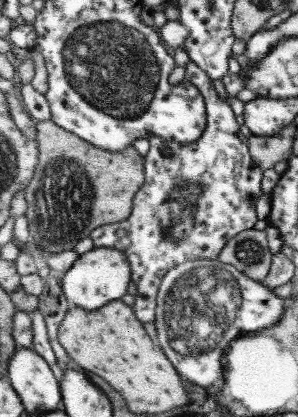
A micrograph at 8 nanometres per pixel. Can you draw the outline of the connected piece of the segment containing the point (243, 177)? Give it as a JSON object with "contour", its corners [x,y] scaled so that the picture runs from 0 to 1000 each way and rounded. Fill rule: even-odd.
{"contour":[[[654,149],[624,161],[621,189],[671,213],[691,235],[698,259],[698,302],[668,338],[607,345],[594,338],[557,338],[547,329],[500,329],[500,360],[490,369],[483,448],[456,465],[443,518],[416,530],[326,547],[302,571],[315,592],[366,592],[403,600],[430,614],[443,638],[443,674],[456,681],[460,705],[453,743],[480,772],[523,770],[527,717],[540,679],[577,643],[634,626],[674,621],[735,621],[742,602],[779,571],[819,552],[842,552],[862,537],[866,508],[859,484],[883,468],[883,405],[856,388],[839,367],[836,333],[809,317],[809,302],[775,264],[772,240],[795,237],[805,216],[826,211],[836,185],[815,175],[765,177],[748,187],[762,221],[762,240],[735,240],[735,230],[698,230],[701,194],[695,173]]]}

